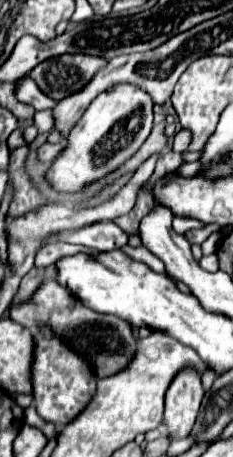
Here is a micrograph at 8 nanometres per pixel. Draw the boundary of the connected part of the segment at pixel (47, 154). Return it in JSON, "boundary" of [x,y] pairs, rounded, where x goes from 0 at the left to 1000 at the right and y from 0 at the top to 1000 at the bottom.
{"boundary":[[[266,306],[266,311],[249,311],[249,315],[215,315],[197,311],[159,326],[155,335],[167,350],[223,354],[275,324],[283,324],[283,306]]]}

